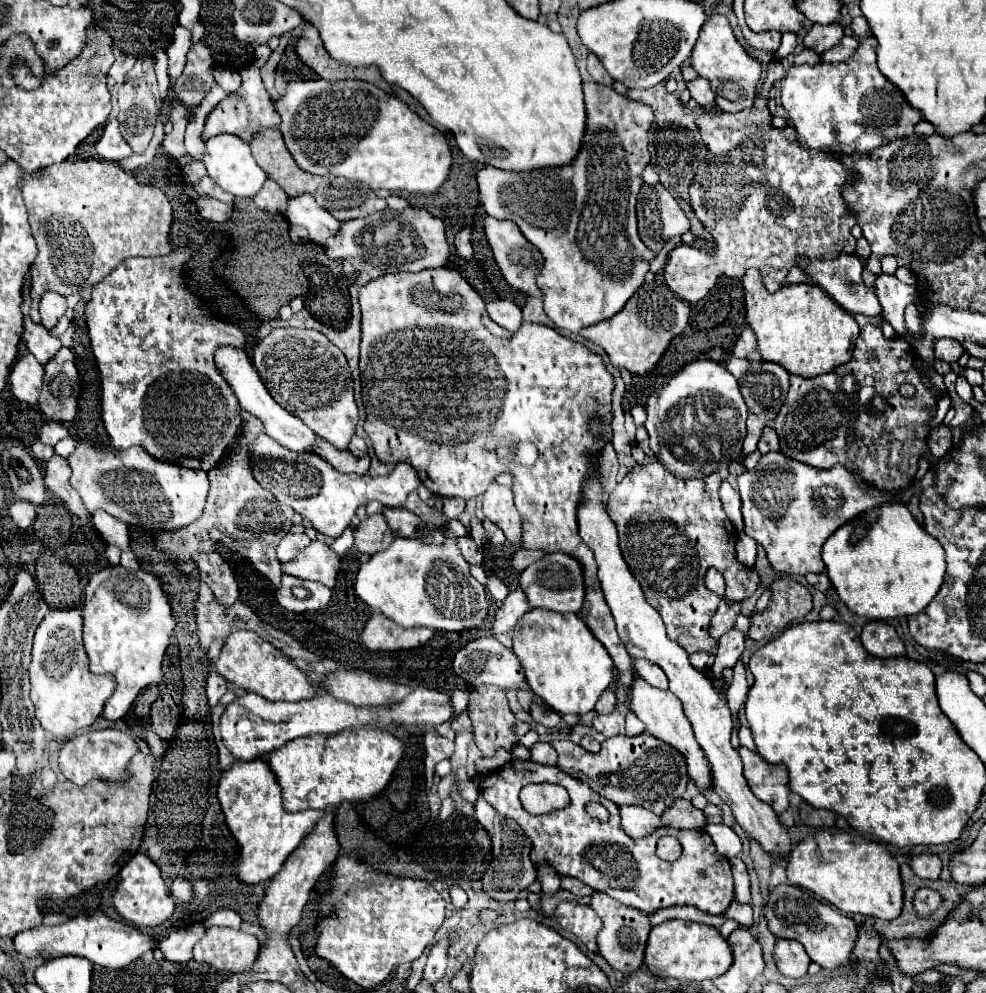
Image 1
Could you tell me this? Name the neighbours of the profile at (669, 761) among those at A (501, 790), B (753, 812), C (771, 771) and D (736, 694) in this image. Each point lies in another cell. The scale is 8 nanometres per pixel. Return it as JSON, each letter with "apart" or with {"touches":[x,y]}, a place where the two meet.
{"A":{"touches":[587,785]},"B":"apart","C":"apart","D":"apart"}

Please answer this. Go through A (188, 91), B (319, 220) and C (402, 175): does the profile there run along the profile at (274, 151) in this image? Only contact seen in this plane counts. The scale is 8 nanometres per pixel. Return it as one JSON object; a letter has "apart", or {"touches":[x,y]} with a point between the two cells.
{"A":"apart","B":{"touches":[302,194]},"C":{"touches":[294,158]}}

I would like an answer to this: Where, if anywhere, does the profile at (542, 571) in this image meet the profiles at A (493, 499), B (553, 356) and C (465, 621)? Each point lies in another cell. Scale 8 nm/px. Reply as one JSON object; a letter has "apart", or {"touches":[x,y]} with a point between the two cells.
{"A":"apart","B":{"touches":[583,572]},"C":"apart"}

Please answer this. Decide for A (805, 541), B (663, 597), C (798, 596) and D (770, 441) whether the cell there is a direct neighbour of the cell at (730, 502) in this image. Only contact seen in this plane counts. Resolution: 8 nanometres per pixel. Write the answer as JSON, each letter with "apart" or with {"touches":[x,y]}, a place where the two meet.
{"A":{"touches":[741,508]},"B":{"touches":[727,516]},"C":"apart","D":"apart"}

